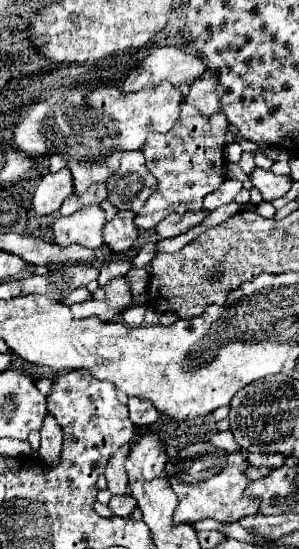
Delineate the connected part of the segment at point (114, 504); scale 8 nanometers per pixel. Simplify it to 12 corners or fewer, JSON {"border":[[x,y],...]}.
{"border":[[115,495],[109,509],[117,517],[129,517],[137,507],[129,495]]}

